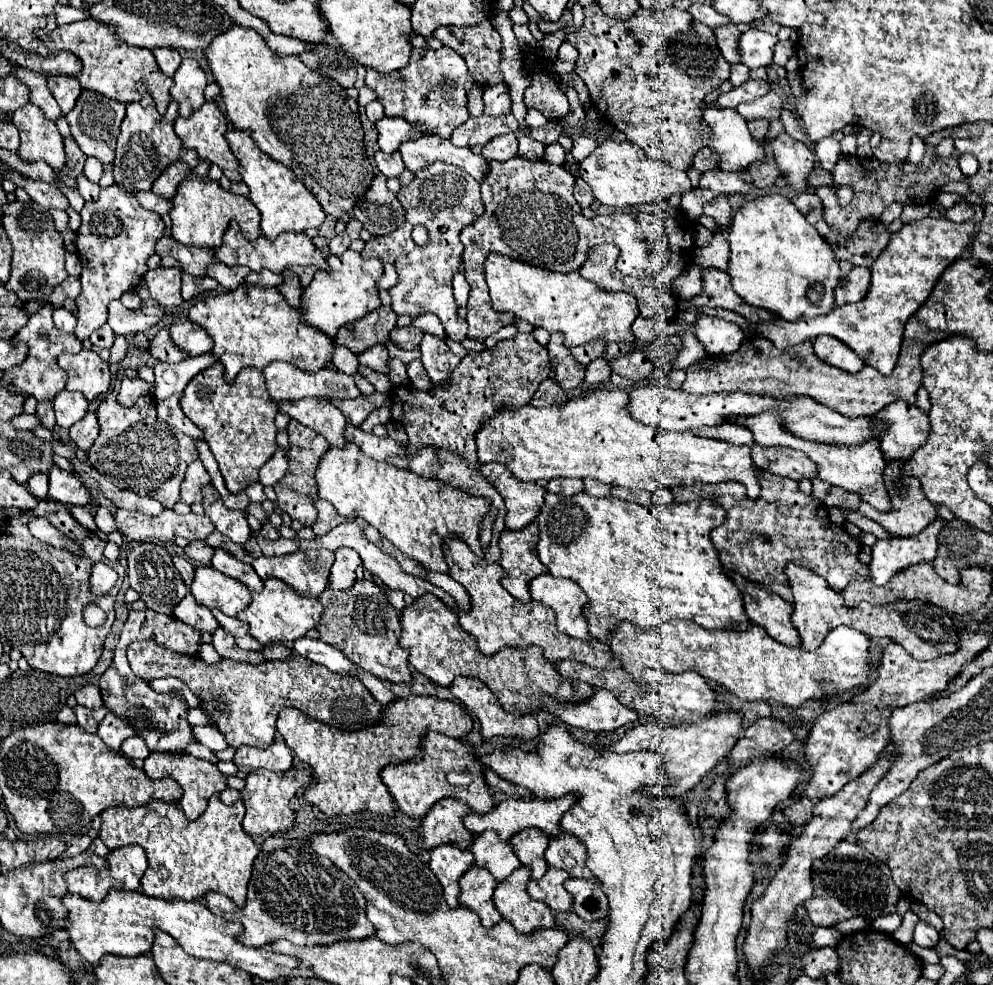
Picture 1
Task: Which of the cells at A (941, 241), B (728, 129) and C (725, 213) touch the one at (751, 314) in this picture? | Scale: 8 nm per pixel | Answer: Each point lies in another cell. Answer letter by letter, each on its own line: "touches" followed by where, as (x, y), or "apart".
A: touches (760, 322)
B: apart
C: apart

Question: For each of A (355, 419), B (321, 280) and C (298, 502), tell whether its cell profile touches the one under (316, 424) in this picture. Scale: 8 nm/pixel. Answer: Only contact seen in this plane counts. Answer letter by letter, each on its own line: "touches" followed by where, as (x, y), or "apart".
A: touches (341, 412)
B: apart
C: touches (313, 429)

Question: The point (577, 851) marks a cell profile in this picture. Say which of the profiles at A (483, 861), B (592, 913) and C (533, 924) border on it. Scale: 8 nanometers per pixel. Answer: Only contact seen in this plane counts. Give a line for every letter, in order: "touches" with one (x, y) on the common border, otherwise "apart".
A: apart
B: touches (581, 877)
C: apart

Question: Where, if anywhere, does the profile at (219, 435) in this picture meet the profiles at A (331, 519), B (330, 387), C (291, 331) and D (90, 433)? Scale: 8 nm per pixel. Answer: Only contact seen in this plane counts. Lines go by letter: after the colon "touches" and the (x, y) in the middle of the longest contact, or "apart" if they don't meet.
A: apart
B: touches (267, 388)
C: touches (237, 374)
D: apart

